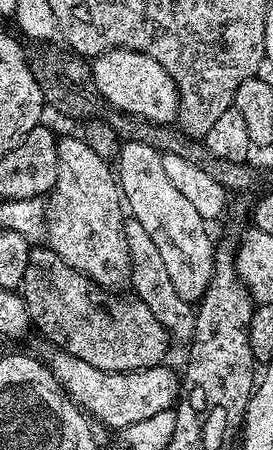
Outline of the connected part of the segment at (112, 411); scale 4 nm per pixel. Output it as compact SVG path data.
M55 350L49 369L72 402L88 417L100 420L107 428L122 430L137 422L152 420L159 412L168 411L178 401L180 377L167 366L142 368L132 372L106 372L97 370L73 354Z

